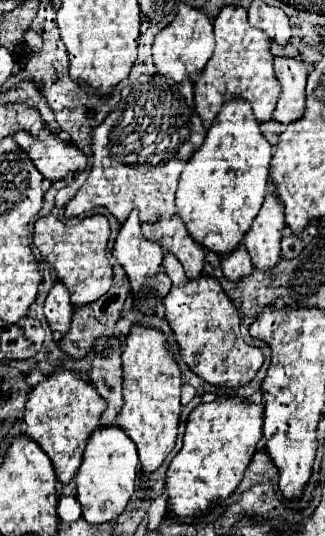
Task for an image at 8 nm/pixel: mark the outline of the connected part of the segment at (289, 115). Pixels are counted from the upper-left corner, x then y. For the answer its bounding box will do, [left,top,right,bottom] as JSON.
[274,56,308,124]

